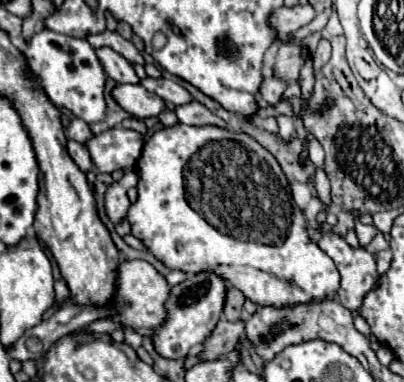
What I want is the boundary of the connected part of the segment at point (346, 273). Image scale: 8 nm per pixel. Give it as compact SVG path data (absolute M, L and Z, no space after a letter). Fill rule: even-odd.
M332 231L324 233L318 245L332 257L340 273L340 289L336 293L338 301L346 309L356 311L360 307L364 293L372 289L378 277L376 259L364 247L352 247L338 233Z

